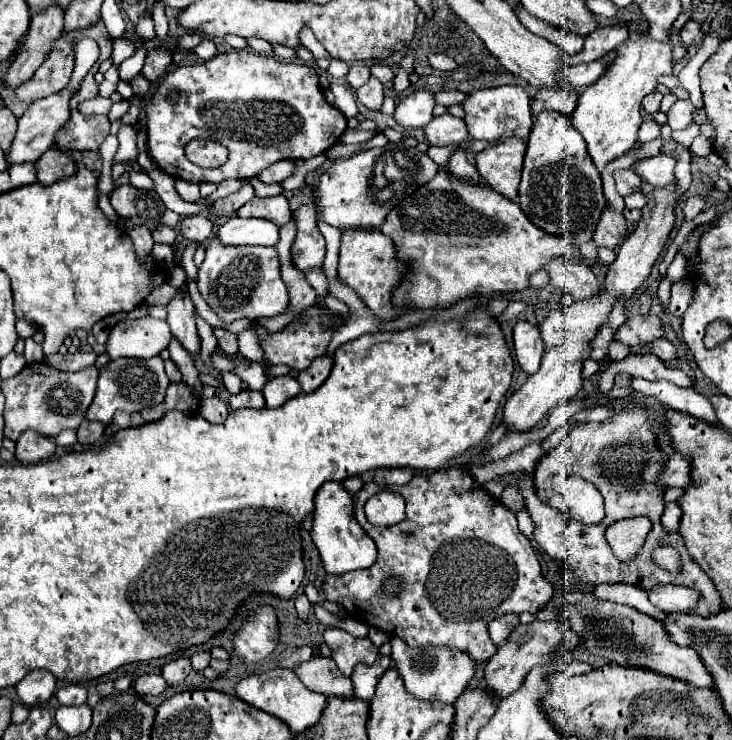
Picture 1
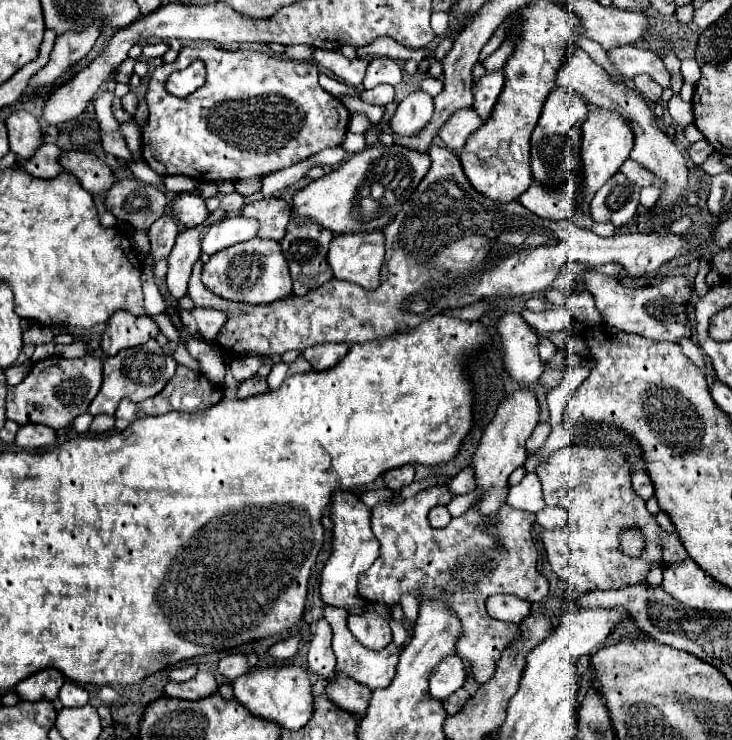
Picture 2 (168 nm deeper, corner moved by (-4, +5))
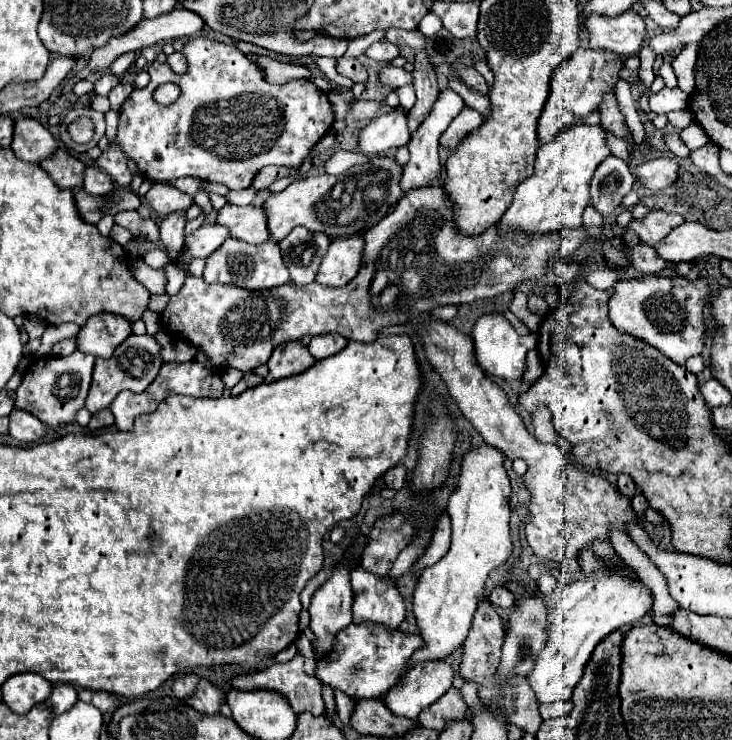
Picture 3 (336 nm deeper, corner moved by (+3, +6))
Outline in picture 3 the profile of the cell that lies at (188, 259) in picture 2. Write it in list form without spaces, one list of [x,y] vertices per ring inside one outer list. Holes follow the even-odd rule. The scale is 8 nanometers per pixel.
[[[175,211],[169,213],[161,223],[159,223],[159,231],[161,231],[161,241],[167,245],[171,261],[181,253],[181,245],[183,245],[183,237],[185,237],[185,211]]]

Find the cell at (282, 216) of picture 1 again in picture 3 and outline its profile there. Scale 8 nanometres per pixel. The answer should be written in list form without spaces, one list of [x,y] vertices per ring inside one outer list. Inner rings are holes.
[[[223,205],[217,215],[217,223],[229,229],[229,235],[245,243],[265,243],[269,239],[269,229],[265,227],[265,213],[261,207],[247,205]]]

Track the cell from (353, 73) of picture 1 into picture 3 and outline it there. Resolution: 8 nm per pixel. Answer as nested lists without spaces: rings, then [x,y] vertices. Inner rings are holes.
[[[337,59],[337,71],[349,79],[353,79],[355,83],[367,83],[369,73],[365,71],[365,67],[361,65],[359,59]]]

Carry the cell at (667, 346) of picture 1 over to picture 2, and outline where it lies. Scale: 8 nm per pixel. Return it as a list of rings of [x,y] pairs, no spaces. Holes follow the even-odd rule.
[[[682,338],[678,344],[684,348],[684,354],[686,354],[698,368],[704,368],[704,356],[702,356],[702,350],[700,350],[700,346],[698,346],[694,340]]]

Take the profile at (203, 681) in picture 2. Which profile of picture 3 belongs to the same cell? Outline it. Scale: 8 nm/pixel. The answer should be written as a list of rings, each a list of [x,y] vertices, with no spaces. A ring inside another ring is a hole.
[[[201,679],[199,681],[199,687],[197,687],[197,693],[189,699],[189,705],[193,709],[197,709],[199,713],[205,713],[205,715],[215,715],[219,713],[219,707],[227,701],[227,695],[225,691],[219,691],[215,689],[209,681]]]

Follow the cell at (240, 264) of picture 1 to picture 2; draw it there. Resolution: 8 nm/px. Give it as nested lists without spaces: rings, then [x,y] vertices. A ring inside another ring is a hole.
[[[252,238],[244,244],[224,248],[220,254],[210,256],[202,268],[202,284],[212,294],[242,304],[272,304],[292,294],[292,280],[286,258],[280,250],[280,242],[264,238]]]

